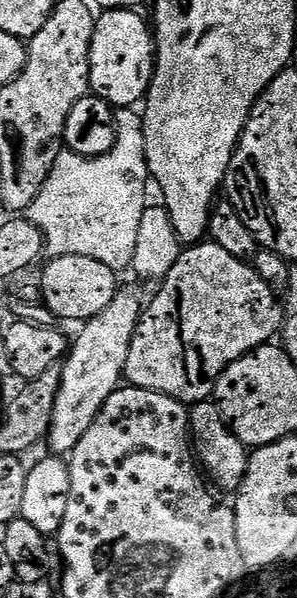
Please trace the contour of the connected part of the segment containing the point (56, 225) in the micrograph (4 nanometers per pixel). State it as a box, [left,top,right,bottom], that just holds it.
[28,108,152,273]

